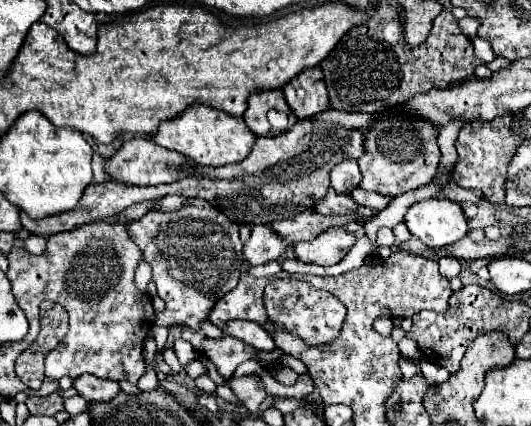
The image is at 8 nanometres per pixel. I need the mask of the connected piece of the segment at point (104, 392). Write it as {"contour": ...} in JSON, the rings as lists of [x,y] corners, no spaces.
{"contour":[[[94,374],[78,376],[74,380],[74,388],[88,402],[106,402],[106,400],[112,400],[120,392],[118,382],[102,380],[102,378],[94,376]]]}

